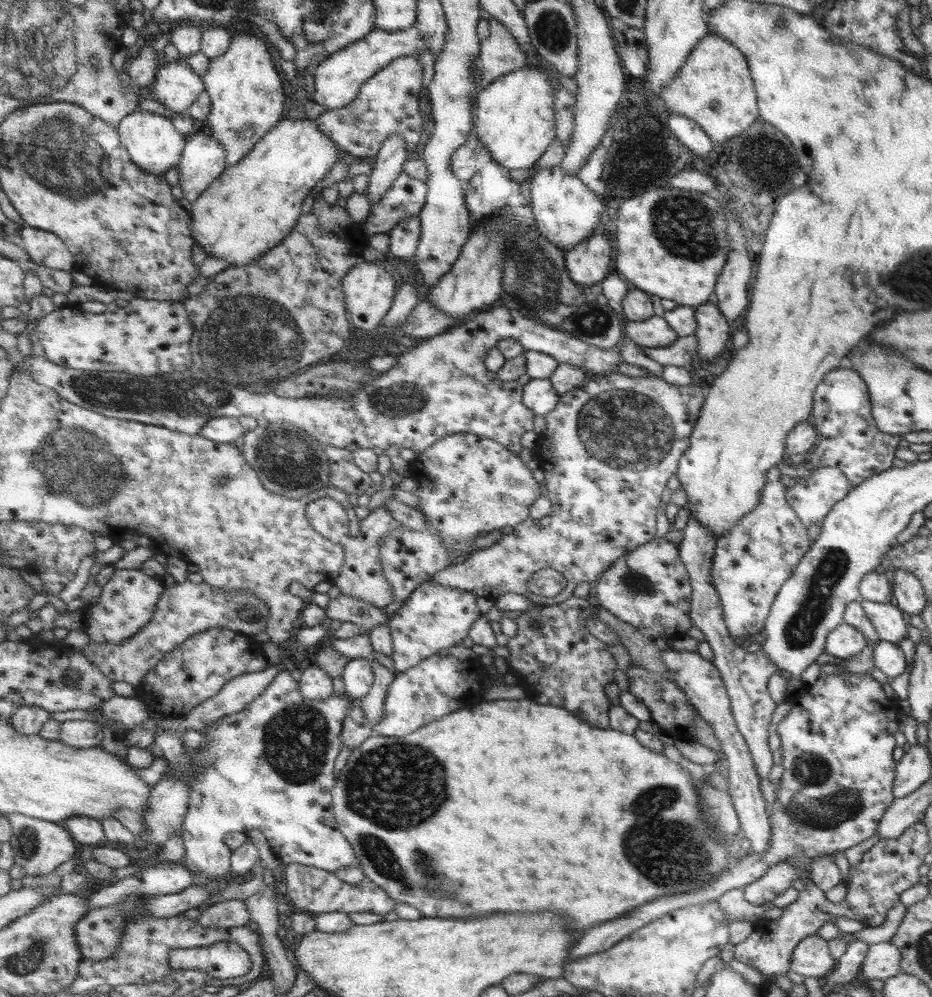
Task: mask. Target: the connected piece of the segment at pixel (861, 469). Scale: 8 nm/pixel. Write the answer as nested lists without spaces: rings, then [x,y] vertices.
[[[849,368],[833,369],[823,375],[817,387],[813,391],[813,402],[811,403],[811,418],[805,421],[816,430],[815,446],[809,454],[809,461],[815,467],[837,467],[845,475],[850,486],[863,482],[867,477],[891,467],[895,448],[900,440],[899,435],[883,434],[877,430],[875,422],[870,413],[870,402],[868,392],[863,379]]]

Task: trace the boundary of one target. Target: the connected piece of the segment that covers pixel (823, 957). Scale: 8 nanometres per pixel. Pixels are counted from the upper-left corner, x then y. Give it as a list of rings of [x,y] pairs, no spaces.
[[[817,933],[805,935],[791,951],[789,970],[803,977],[818,979],[834,967],[835,961],[827,950],[827,941]]]

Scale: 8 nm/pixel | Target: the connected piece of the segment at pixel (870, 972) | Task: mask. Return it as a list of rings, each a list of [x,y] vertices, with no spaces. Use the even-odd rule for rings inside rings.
[[[877,942],[867,947],[861,963],[861,974],[868,980],[885,980],[899,973],[899,952],[889,942]]]

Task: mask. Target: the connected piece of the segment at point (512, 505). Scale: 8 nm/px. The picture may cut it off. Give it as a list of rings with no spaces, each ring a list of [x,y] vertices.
[[[461,432],[446,436],[427,450],[418,452],[411,462],[410,478],[418,485],[412,494],[419,498],[419,508],[427,518],[426,529],[416,531],[405,525],[393,529],[380,547],[381,569],[392,587],[393,601],[407,601],[421,583],[433,574],[454,566],[458,557],[471,555],[476,548],[476,539],[483,533],[491,534],[505,526],[517,528],[531,516],[531,505],[541,497],[541,483],[535,480],[532,470],[517,453],[499,441]]]

